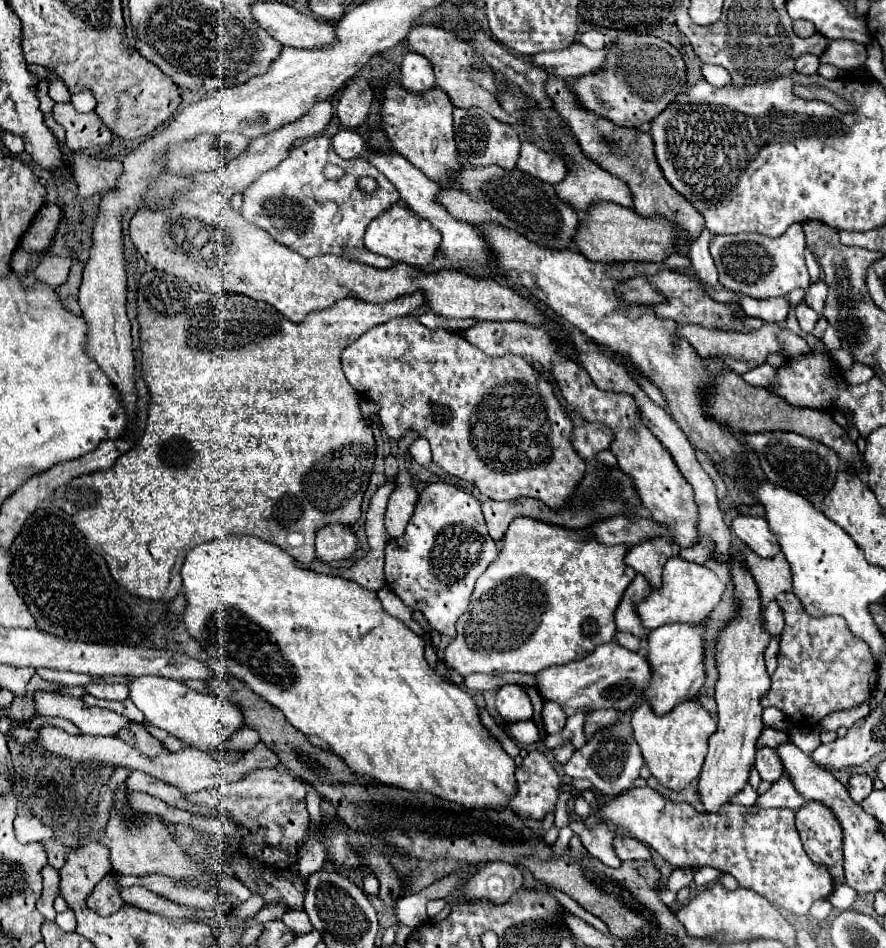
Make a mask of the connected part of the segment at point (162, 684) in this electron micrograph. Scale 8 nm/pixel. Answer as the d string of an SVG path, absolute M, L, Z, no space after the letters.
M152 675L136 677L130 683L130 699L144 713L146 721L150 721L154 727L168 731L172 737L208 755L216 751L224 751L230 737L244 727L242 711L234 701L214 693L198 693L186 687L182 681L172 681Z

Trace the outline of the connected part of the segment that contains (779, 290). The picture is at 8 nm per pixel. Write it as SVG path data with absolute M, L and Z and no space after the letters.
M790 225L782 237L766 237L758 233L736 233L736 235L714 235L710 253L720 273L720 283L728 291L748 295L754 299L784 297L798 287L808 287L810 277L804 263L804 231L802 225Z

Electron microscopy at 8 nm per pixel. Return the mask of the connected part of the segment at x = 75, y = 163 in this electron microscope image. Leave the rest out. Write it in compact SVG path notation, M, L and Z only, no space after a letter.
M72 155L68 157L70 171L78 185L80 197L104 195L112 187L116 187L118 177L122 175L122 163L112 159L90 159L86 155Z

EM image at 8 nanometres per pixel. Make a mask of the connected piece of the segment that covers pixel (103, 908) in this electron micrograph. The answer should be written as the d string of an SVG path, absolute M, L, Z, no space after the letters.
M110 871L108 875L104 875L104 879L94 887L92 895L88 895L86 903L92 911L96 911L98 915L104 915L104 917L116 913L124 905L122 897L120 897L118 873Z

